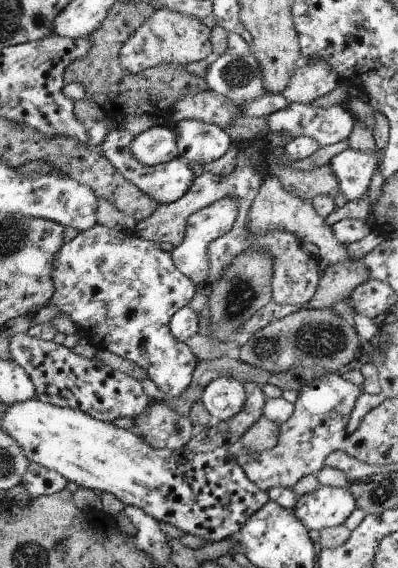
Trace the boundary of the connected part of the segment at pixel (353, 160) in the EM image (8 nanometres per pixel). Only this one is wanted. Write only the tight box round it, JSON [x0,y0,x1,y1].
[330,149,380,201]

